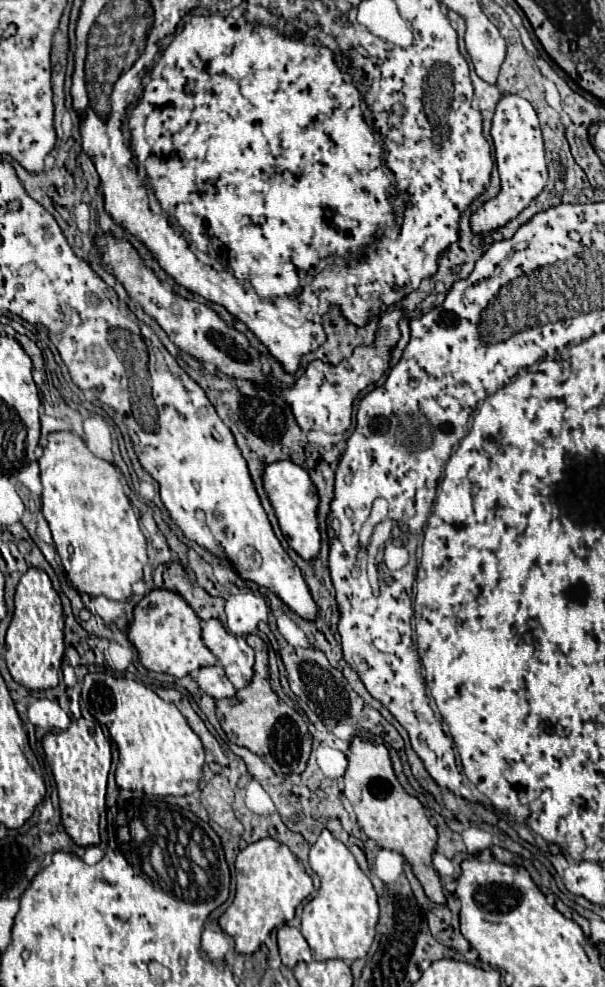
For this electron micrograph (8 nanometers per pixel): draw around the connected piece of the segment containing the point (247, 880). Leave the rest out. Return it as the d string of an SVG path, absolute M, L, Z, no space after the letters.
M264 838L244 848L236 858L236 896L220 916L220 928L234 938L236 952L254 954L268 934L294 918L296 906L312 894L312 878L288 846L274 838Z

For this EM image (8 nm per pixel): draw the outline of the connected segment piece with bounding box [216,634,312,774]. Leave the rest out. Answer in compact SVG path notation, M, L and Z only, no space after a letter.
M256 634L248 636L246 640L256 652L254 678L246 688L238 690L234 698L224 698L216 702L218 720L228 736L228 742L244 746L250 752L258 754L276 774L302 774L312 752L312 734L308 732L308 724L294 708L284 704L270 688L268 648L264 640Z

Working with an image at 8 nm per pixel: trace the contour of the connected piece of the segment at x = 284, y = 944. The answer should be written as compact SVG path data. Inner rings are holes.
M282 926L278 930L278 948L282 962L290 968L294 968L298 962L312 962L310 946L298 928Z

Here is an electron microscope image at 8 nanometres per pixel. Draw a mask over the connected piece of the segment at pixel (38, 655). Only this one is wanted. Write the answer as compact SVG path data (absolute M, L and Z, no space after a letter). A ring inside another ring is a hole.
M28 568L20 578L14 596L14 616L6 632L4 660L12 678L26 690L46 690L58 686L58 672L64 656L64 620L60 596L54 592L46 572Z

